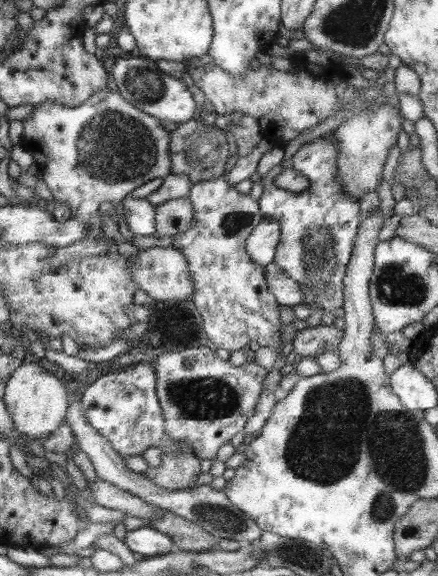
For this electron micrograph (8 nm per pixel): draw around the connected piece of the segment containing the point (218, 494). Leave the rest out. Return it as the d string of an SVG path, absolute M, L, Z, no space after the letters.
M77 396L69 404L67 420L64 423L72 430L78 450L81 450L89 458L97 478L133 494L149 506L156 506L156 508L172 512L181 518L197 523L197 526L208 531L217 540L227 538L227 540L236 540L241 544L246 544L255 540L262 533L253 520L231 505L226 494L219 489L213 489L209 485L194 485L185 489L167 490L153 484L139 473L127 469L121 461L122 458L113 450L110 442L88 423L80 398Z

